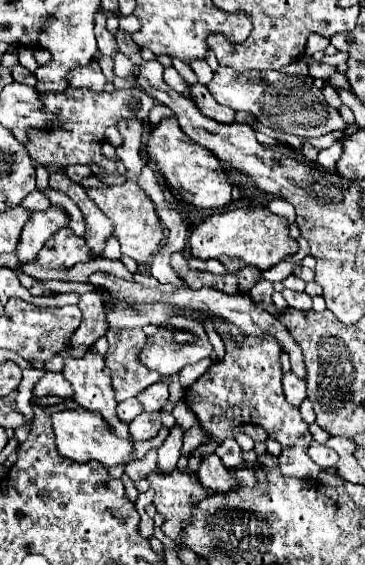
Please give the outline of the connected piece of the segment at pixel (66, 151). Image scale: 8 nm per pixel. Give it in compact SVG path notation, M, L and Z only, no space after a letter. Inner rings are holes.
M68 88L66 92L48 92L42 94L44 108L48 112L54 112L58 116L56 128L52 132L28 132L30 142L26 144L26 150L34 164L46 164L52 168L64 168L70 164L94 164L102 168L108 174L118 172L116 162L106 158L102 154L102 142L104 142L104 130L108 126L116 126L122 118L148 118L150 108L154 106L154 100L142 92L140 88L114 90L112 93L96 93L88 88Z

